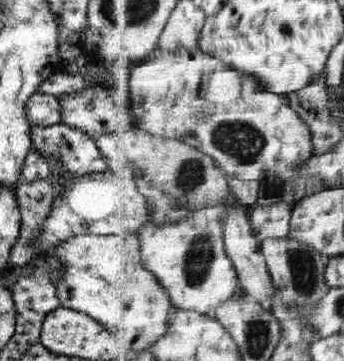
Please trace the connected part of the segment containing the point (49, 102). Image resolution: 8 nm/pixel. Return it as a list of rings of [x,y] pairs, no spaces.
[[[32,93],[25,100],[25,115],[30,125],[47,127],[61,122],[61,104],[53,94]]]

